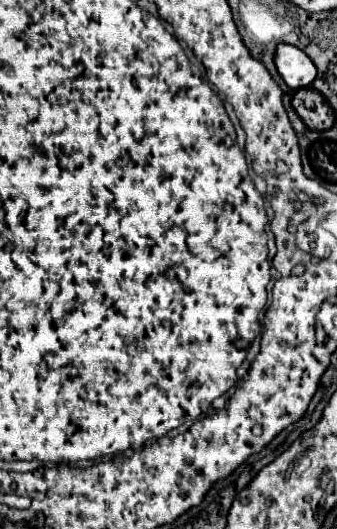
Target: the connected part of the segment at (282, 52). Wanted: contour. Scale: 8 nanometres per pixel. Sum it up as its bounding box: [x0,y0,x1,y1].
[275,45,317,89]

